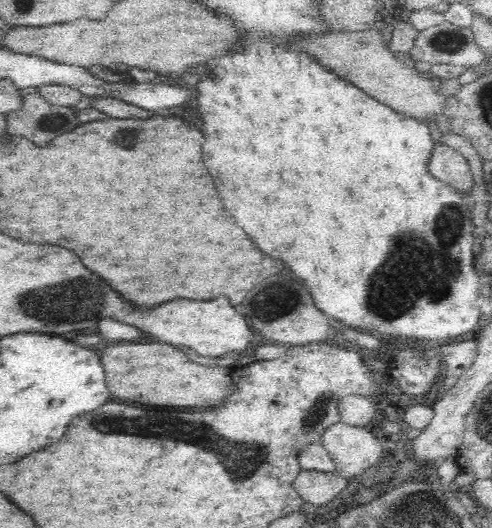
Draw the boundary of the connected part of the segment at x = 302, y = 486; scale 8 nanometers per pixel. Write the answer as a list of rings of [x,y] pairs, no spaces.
[[[302,469],[293,483],[300,497],[316,507],[332,501],[347,485],[348,481],[342,479],[335,470],[324,472],[315,469]]]

